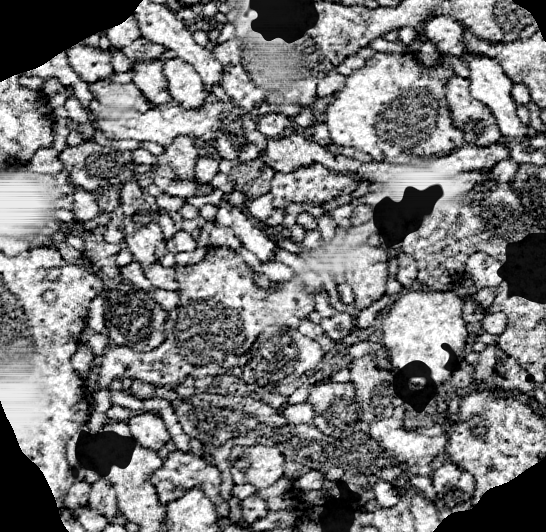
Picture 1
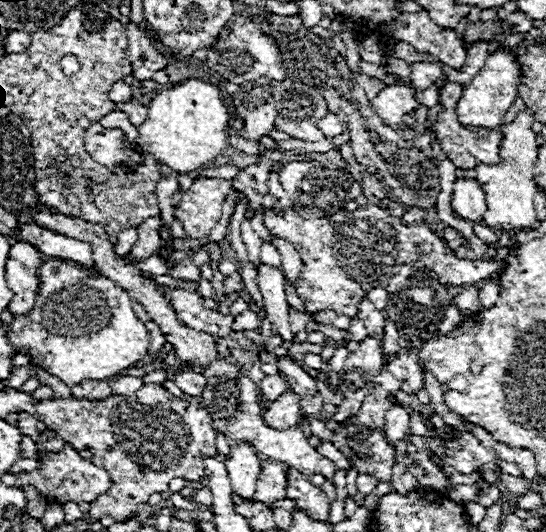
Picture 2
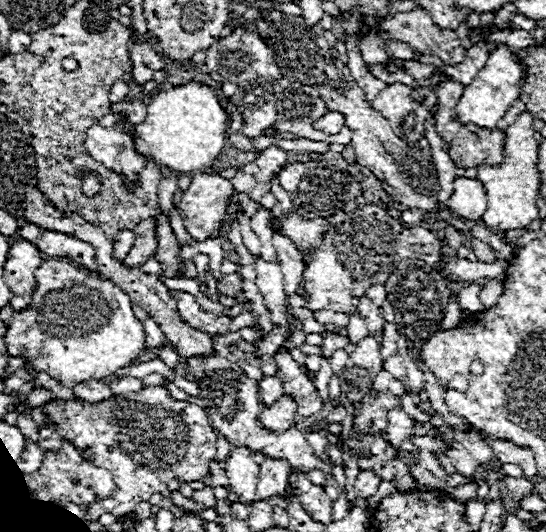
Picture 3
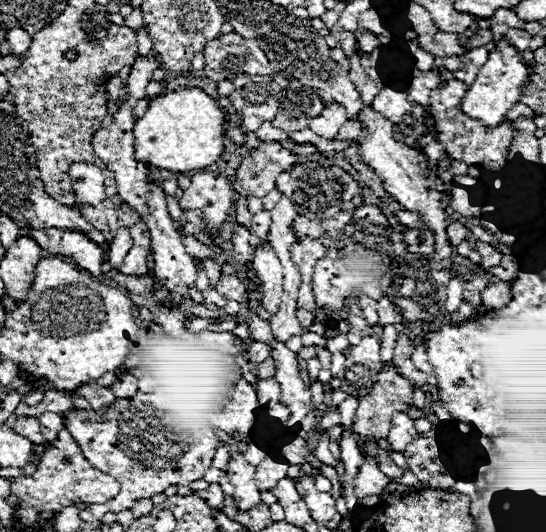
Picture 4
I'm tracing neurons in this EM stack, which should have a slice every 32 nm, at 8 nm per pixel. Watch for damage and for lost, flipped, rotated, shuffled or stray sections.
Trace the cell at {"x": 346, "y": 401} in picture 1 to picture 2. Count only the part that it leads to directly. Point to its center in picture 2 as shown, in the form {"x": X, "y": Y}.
{"x": 301, "y": 107}

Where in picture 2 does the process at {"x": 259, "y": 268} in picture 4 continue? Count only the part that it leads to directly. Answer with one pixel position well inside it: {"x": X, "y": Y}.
{"x": 271, "y": 281}

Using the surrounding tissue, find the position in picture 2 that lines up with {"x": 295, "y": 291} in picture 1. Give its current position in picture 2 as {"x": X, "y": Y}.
{"x": 269, "y": 233}

